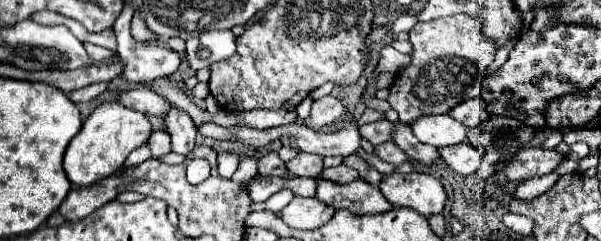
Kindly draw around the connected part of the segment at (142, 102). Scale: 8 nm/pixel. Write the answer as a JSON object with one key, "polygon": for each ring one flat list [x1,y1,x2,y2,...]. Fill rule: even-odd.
{"polygon":[[146,87,116,91,114,101,122,103,124,107,132,107,134,111,140,111,146,115,158,115,158,117,162,117,172,107,166,99,162,99,160,95,156,95,154,91,150,91]]}

